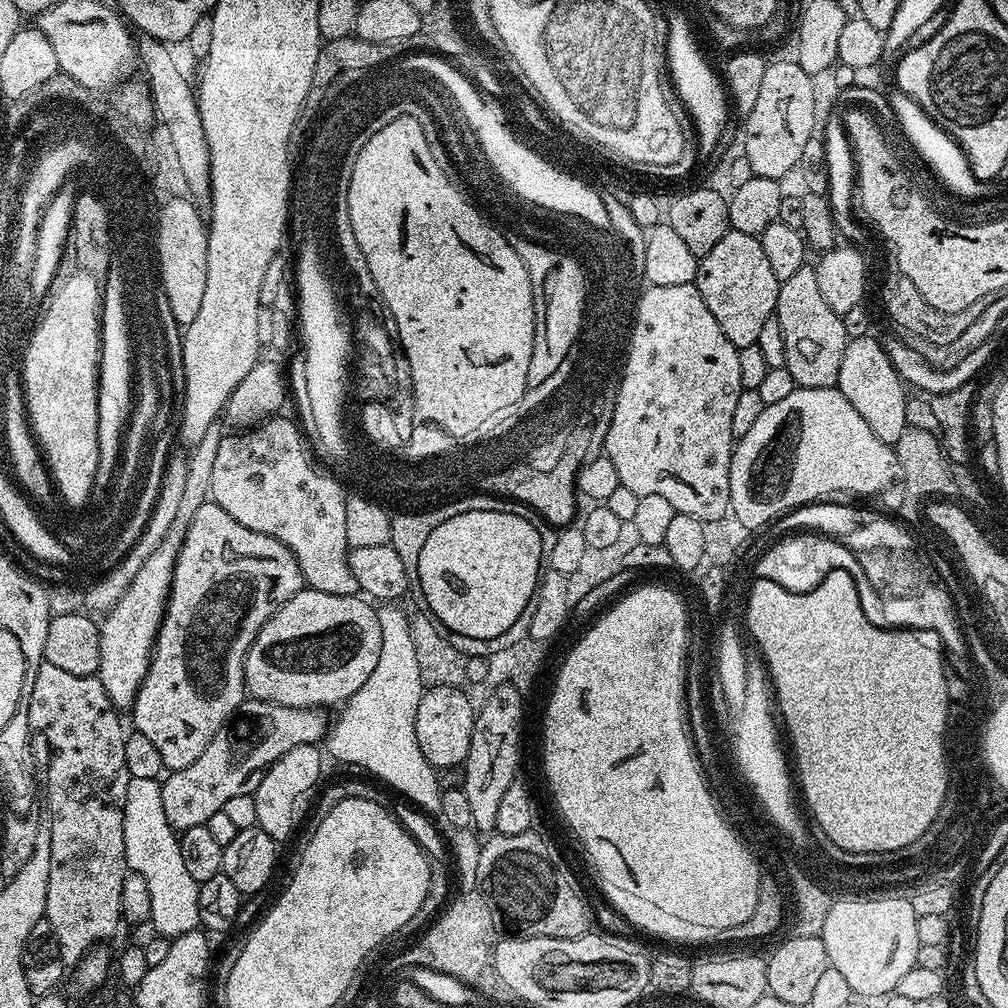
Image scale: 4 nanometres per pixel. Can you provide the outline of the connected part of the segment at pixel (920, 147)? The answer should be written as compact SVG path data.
M894 86L890 90L887 93L888 103L896 113L897 124L916 152L923 158L925 164L931 168L939 183L962 200L992 197L996 192L997 183L977 179L970 170L969 162L960 145L944 129L938 127L922 108L900 88Z

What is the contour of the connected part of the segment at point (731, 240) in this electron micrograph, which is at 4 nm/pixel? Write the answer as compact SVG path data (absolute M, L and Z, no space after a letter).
M731 230L718 238L714 250L699 257L694 281L702 294L702 302L710 306L710 314L714 314L718 326L722 326L722 334L726 334L726 338L730 338L732 345L738 349L755 344L762 325L773 319L780 282L774 278L774 269L762 251L759 236Z

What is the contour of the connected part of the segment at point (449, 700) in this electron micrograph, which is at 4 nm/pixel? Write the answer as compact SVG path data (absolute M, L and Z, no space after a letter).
M434 686L425 687L422 698L418 702L418 718L416 733L418 746L426 758L426 762L437 770L463 765L470 750L471 734L475 728L477 709L470 697L464 693L463 687Z

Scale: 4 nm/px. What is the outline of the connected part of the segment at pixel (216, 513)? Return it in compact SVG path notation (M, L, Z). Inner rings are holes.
M205 502L202 506L198 506L196 516L186 530L176 565L172 571L172 593L168 595L168 607L164 610L164 620L160 623L160 632L156 635L156 647L152 650L152 661L148 667L148 673L138 690L136 701L133 702L130 709L132 720L136 723L133 724L135 731L146 734L146 738L150 738L150 742L154 742L158 754L162 754L165 769L175 770L190 766L190 762L194 762L194 758L198 758L198 754L202 754L202 750L206 750L206 746L210 746L214 734L218 734L218 730L222 730L225 724L240 711L240 706L246 699L244 663L254 638L262 630L262 626L266 626L269 618L287 600L294 598L294 594L298 594L303 587L305 587L304 576L300 573L296 553L285 541L279 540L277 536L267 536L258 530L250 530L246 526L242 526L242 522L230 518L230 514L226 514L226 510L222 510L222 506L218 506L215 502Z

